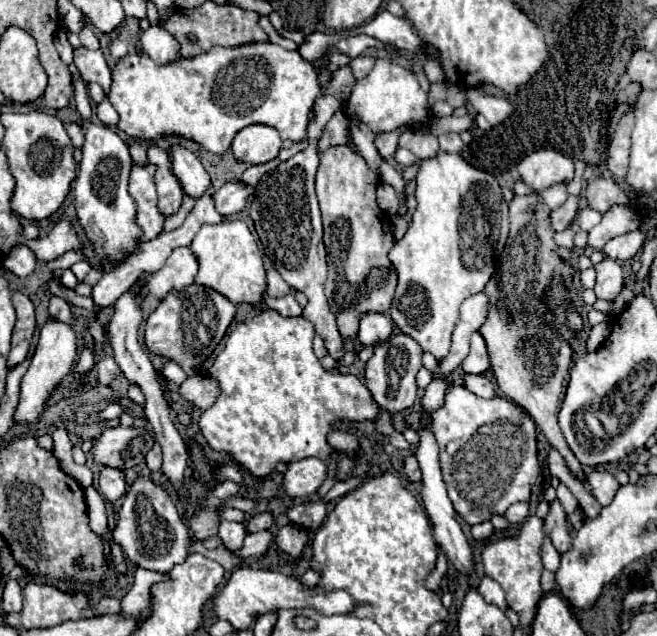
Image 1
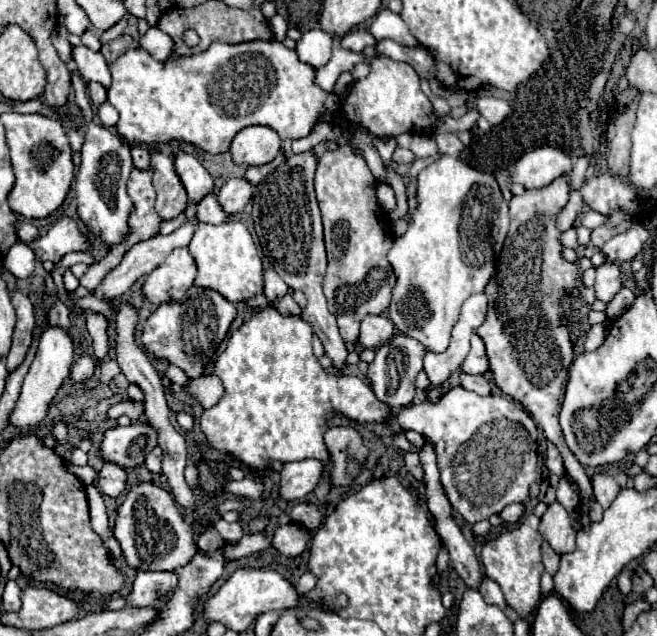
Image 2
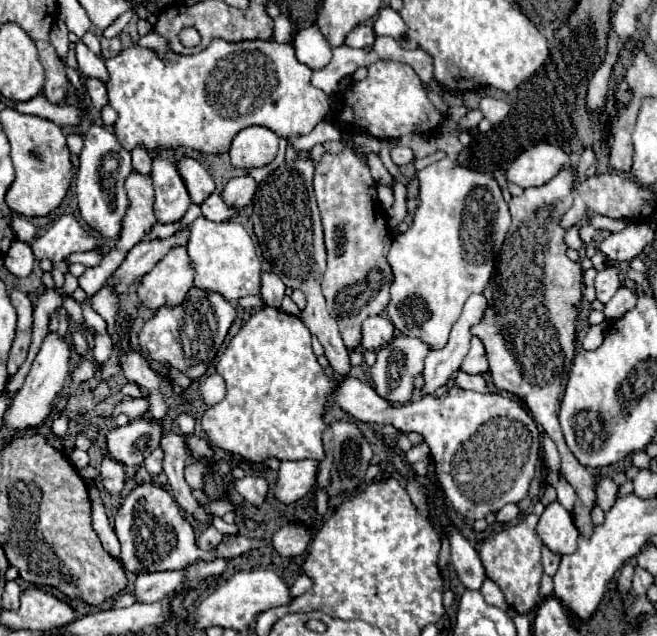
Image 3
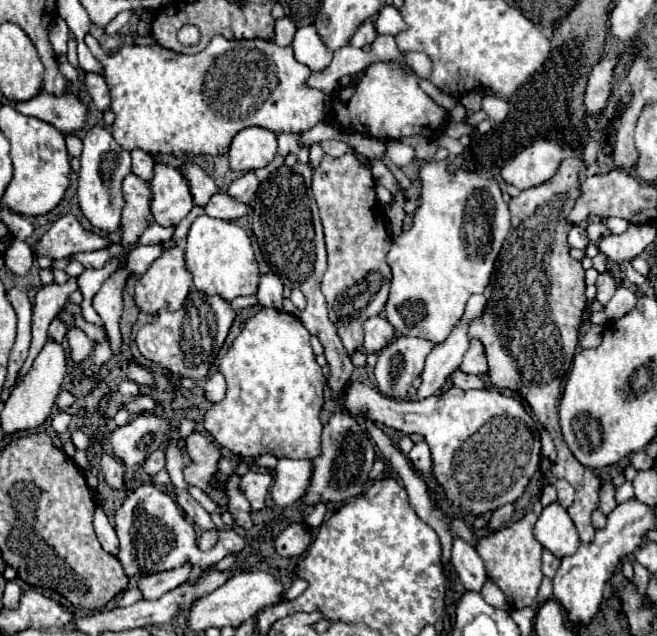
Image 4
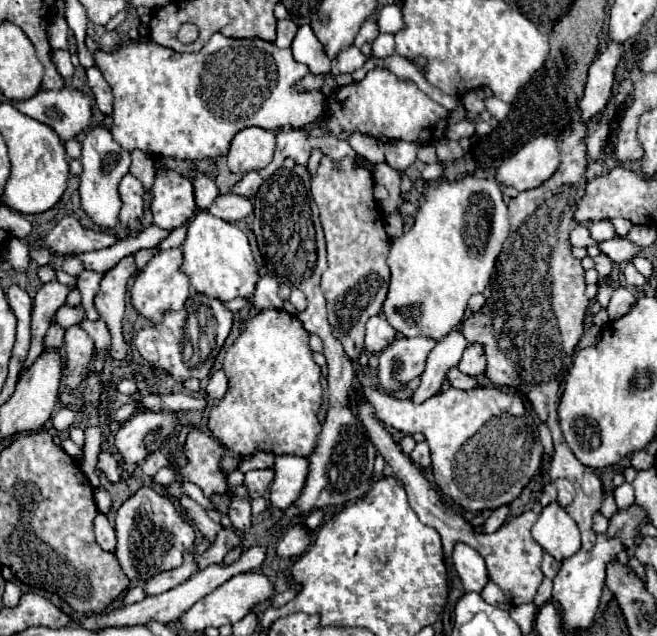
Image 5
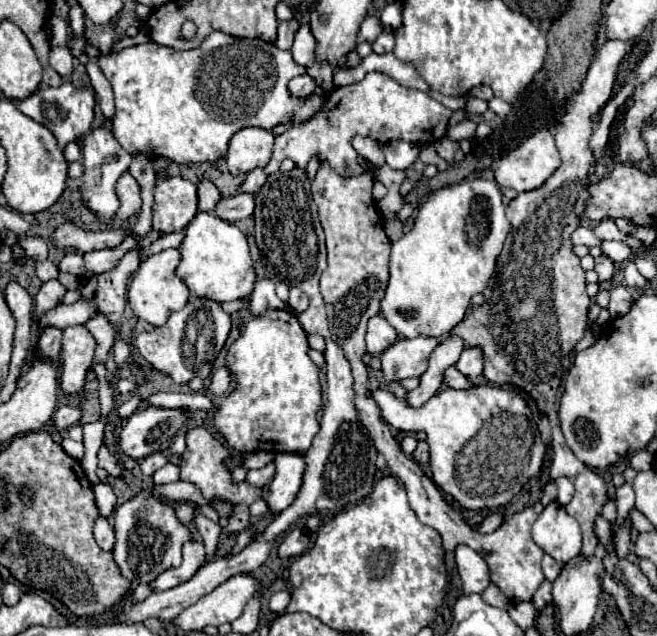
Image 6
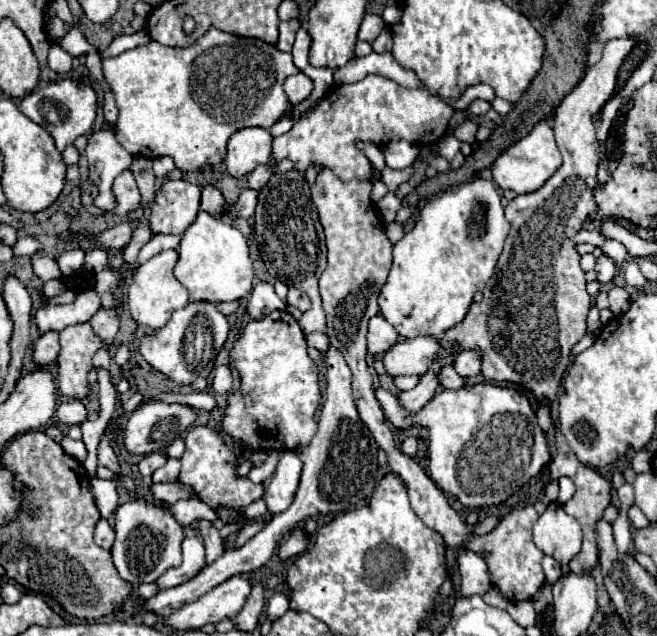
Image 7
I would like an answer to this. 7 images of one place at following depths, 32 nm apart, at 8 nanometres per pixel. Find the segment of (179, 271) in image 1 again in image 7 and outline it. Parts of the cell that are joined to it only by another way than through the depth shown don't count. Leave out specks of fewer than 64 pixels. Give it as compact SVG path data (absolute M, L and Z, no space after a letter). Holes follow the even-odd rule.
M164 250L156 256L152 256L148 262L140 264L138 270L134 272L134 276L128 284L128 306L130 306L132 318L138 324L144 324L152 330L158 330L170 320L174 310L180 310L188 304L188 290L174 276L176 262L178 262L178 252Z

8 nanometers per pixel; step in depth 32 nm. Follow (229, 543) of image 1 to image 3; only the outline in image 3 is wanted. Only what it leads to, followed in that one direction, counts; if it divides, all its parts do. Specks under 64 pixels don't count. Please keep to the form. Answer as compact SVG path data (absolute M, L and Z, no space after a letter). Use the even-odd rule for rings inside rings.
M214 516L212 524L214 524L214 528L218 528L220 534L224 534L224 536L238 536L238 534L240 534L240 528L238 528L236 524L226 524L226 522L224 522L222 518L218 518L218 516Z

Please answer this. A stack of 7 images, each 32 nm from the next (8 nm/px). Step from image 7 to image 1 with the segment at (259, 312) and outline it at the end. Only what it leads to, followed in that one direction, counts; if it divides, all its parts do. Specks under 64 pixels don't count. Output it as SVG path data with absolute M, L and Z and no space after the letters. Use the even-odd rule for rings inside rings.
M270 268L268 270L268 296L280 298L286 294L290 294L290 286L284 282L280 272L276 272L276 268Z

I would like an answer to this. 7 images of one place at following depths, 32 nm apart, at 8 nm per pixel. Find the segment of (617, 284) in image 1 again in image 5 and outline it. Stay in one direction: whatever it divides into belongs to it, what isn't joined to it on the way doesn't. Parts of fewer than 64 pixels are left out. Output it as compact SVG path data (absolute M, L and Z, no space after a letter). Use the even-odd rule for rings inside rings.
M600 278L600 280L598 280L596 300L602 304L602 308L608 306L608 300L612 298L612 292L614 292L614 286L610 284L610 278Z

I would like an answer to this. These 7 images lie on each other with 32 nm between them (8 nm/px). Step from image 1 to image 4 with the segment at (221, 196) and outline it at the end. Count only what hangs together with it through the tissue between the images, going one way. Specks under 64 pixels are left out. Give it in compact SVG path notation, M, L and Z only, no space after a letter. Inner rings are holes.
M246 172L242 178L236 178L230 182L226 194L234 200L240 200L244 204L250 204L254 200L254 194L256 194L256 188L258 188L258 178L254 178L252 172Z

